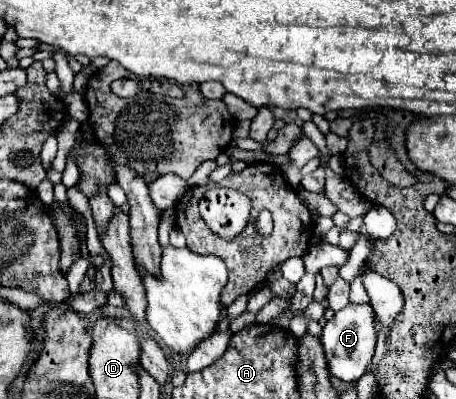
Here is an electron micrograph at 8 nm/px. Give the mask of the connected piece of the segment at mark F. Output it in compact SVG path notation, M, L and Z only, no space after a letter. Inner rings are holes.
M348 304L346 308L338 310L332 320L326 322L322 328L322 346L328 362L328 370L334 378L344 380L344 382L356 382L364 376L364 370L368 362L374 356L376 348L376 330L374 330L374 318L372 318L372 308L368 304L356 306Z

